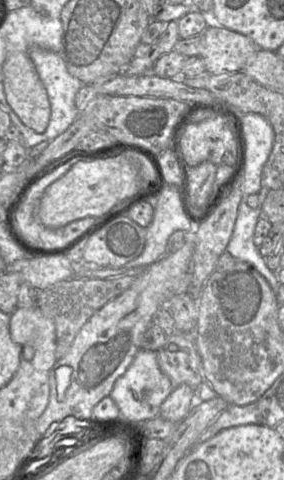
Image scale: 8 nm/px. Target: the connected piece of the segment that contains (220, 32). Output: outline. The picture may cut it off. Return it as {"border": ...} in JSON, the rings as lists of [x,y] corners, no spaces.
{"border":[[[207,27],[203,35],[205,49],[200,56],[204,60],[207,71],[212,75],[234,73],[242,70],[249,57],[259,49],[249,37],[225,27]]]}

